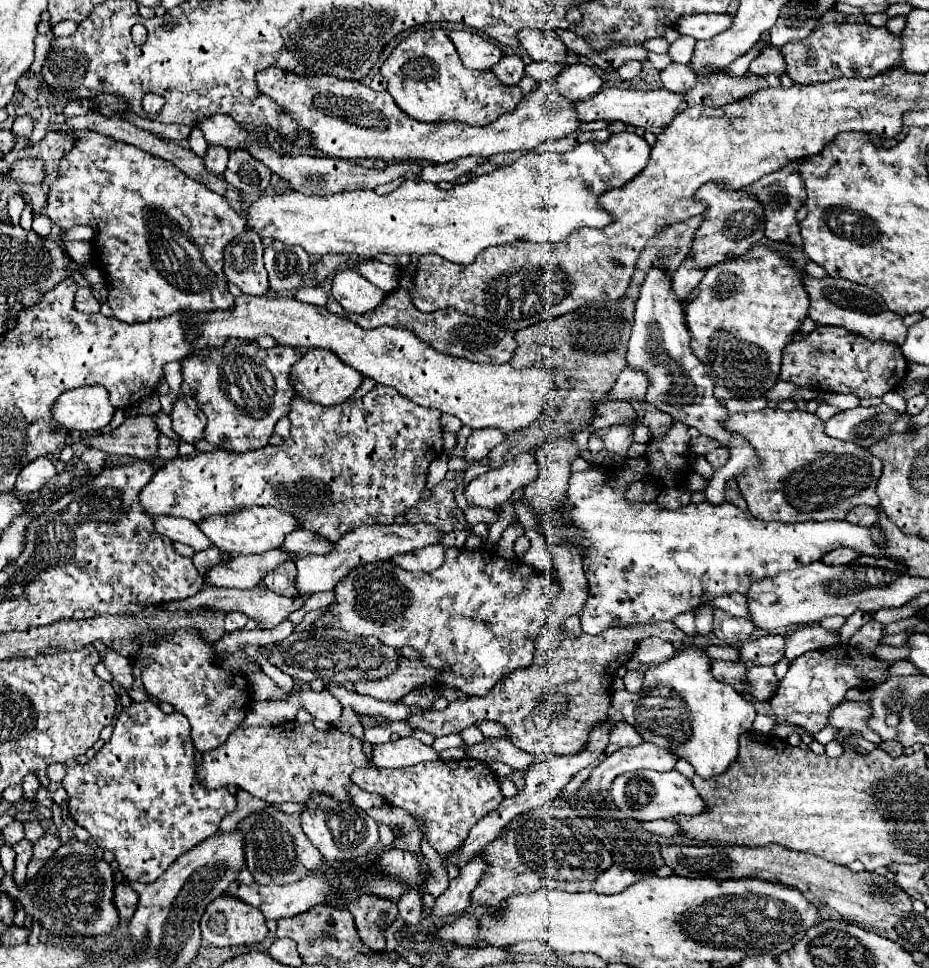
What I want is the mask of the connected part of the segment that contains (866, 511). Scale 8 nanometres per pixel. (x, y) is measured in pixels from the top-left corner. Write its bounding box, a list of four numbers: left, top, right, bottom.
[846,505,878,527]

